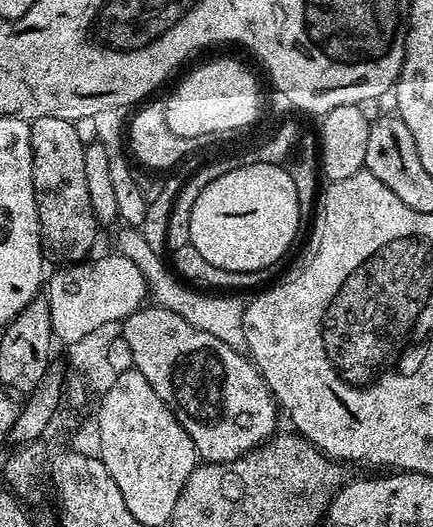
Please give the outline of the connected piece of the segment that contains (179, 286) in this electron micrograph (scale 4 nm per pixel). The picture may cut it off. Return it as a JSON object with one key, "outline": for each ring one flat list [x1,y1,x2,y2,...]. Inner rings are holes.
{"outline":[[122,226,122,229,119,230,118,233,115,234,114,240,118,243,117,251,124,257,128,258,132,262,136,262,136,266,140,269,140,274,144,274,144,278,146,279,146,287,148,289,149,295,152,297,153,303,155,305,167,308,168,310,172,310,176,314,180,314,180,318,184,318,189,324,192,326,196,326,200,330,204,330,208,334,212,334,212,338,220,338,220,342,224,342,228,346,232,346,233,348,242,350,246,347,246,339,244,338,244,304,243,301,240,299,237,300,237,295,234,294,207,294,205,291,202,290,195,290,193,287,187,286,171,269,168,267,167,261,166,264,162,261,163,257,157,252,156,250,152,250,152,246,148,246,148,241,144,239,144,234,134,226]]}

